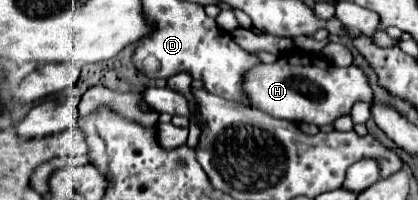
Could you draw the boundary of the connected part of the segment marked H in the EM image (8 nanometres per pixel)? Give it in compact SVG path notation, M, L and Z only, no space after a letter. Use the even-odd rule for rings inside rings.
M290 50L282 54L274 64L258 64L242 76L242 90L246 94L246 102L250 108L262 110L274 118L290 120L296 124L334 124L340 116L350 114L352 106L356 102L368 102L372 104L374 92L368 84L368 78L358 66L348 66L348 68L338 68L334 64L328 64L324 58L316 54L308 54L302 50ZM300 82L312 82L320 88L324 94L322 100L310 98L302 88Z

